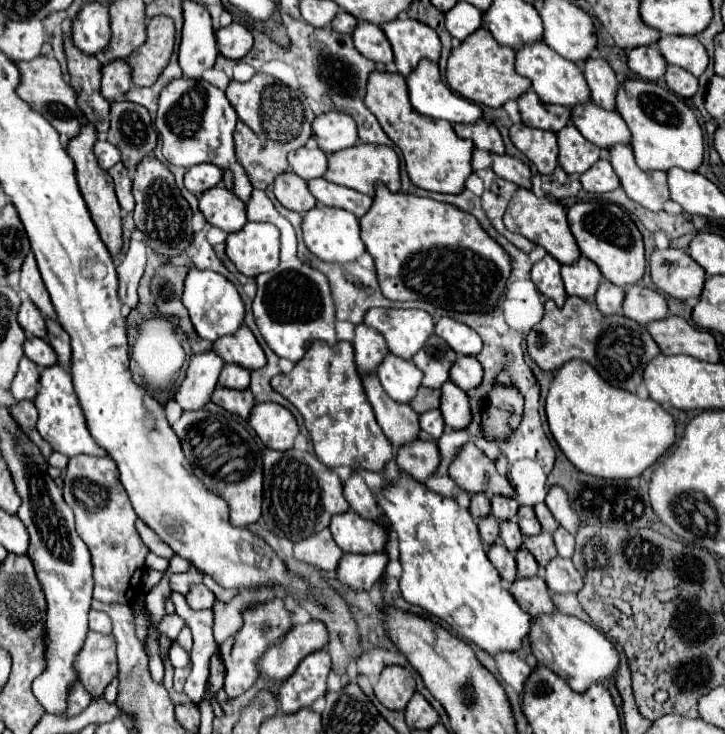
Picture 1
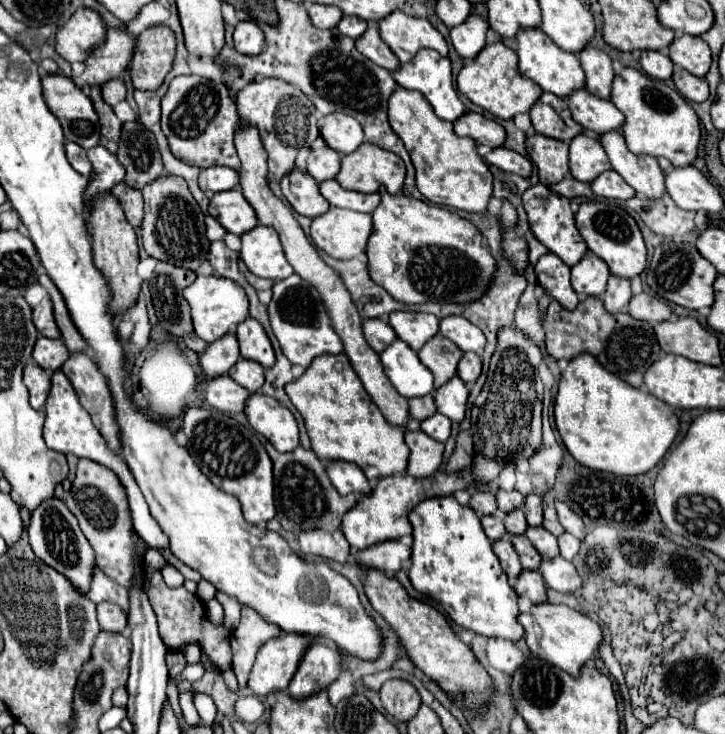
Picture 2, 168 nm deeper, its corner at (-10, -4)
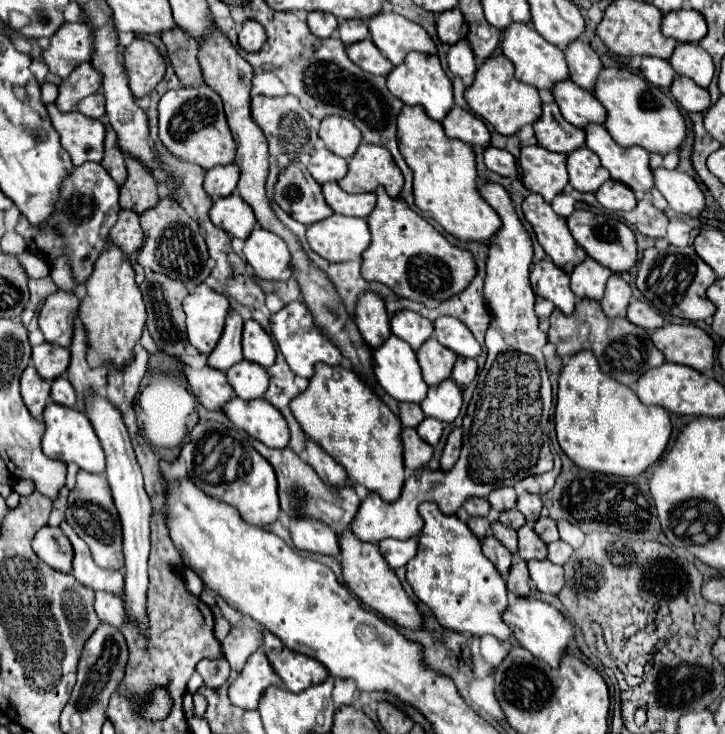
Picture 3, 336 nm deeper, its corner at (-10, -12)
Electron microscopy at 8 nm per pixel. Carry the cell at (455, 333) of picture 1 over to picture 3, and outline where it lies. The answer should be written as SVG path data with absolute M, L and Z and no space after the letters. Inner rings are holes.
M440 316L434 322L434 334L442 346L454 350L458 356L478 358L478 354L482 352L478 340L472 336L472 332L460 320L454 320L450 316Z

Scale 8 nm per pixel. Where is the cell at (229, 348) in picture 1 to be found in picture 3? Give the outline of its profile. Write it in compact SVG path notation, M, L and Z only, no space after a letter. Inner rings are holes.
M256 320L244 322L244 332L242 332L242 348L244 348L244 358L248 362L256 362L262 368L270 368L276 360L276 350L270 340L270 336L262 330L262 326Z

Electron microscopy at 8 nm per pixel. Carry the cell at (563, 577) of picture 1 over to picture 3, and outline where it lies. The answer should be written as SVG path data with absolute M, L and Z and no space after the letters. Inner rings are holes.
M530 560L528 562L528 570L530 570L530 578L536 584L536 588L540 592L550 592L550 594L558 594L564 584L564 568L558 564L550 564L550 560Z

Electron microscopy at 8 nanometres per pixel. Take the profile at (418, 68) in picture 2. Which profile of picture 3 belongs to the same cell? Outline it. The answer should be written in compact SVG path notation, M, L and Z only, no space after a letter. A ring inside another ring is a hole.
M410 52L404 58L404 62L400 66L396 66L388 74L388 88L404 104L420 104L420 106L424 106L426 114L436 122L442 122L446 118L446 114L452 110L452 106L454 106L452 82L446 76L446 72L442 70L442 64L440 64L438 56L426 56L426 54L420 54L420 52Z

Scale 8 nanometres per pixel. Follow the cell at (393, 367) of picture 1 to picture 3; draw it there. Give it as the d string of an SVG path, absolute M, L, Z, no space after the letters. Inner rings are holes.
M390 336L380 348L372 350L372 366L374 366L374 374L380 382L380 386L398 402L422 402L426 398L428 384L422 380L414 350L404 340Z

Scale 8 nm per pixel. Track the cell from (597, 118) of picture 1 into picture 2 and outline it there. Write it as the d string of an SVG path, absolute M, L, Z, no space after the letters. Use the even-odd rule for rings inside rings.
M584 88L580 92L570 92L566 98L570 114L578 124L584 126L584 130L590 130L594 134L610 132L610 130L620 130L624 116L614 108L610 100L602 100Z

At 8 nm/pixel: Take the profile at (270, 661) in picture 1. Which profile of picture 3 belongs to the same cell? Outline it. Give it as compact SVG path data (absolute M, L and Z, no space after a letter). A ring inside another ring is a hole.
M258 650L248 658L240 676L230 684L228 694L232 704L244 710L254 710L268 686L282 686L282 680L274 672L266 654Z

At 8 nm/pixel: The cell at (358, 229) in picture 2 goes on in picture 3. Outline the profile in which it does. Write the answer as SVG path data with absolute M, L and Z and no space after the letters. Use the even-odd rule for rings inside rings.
M332 214L326 220L308 226L310 248L330 262L348 262L360 258L370 244L370 230L364 218L346 218Z

